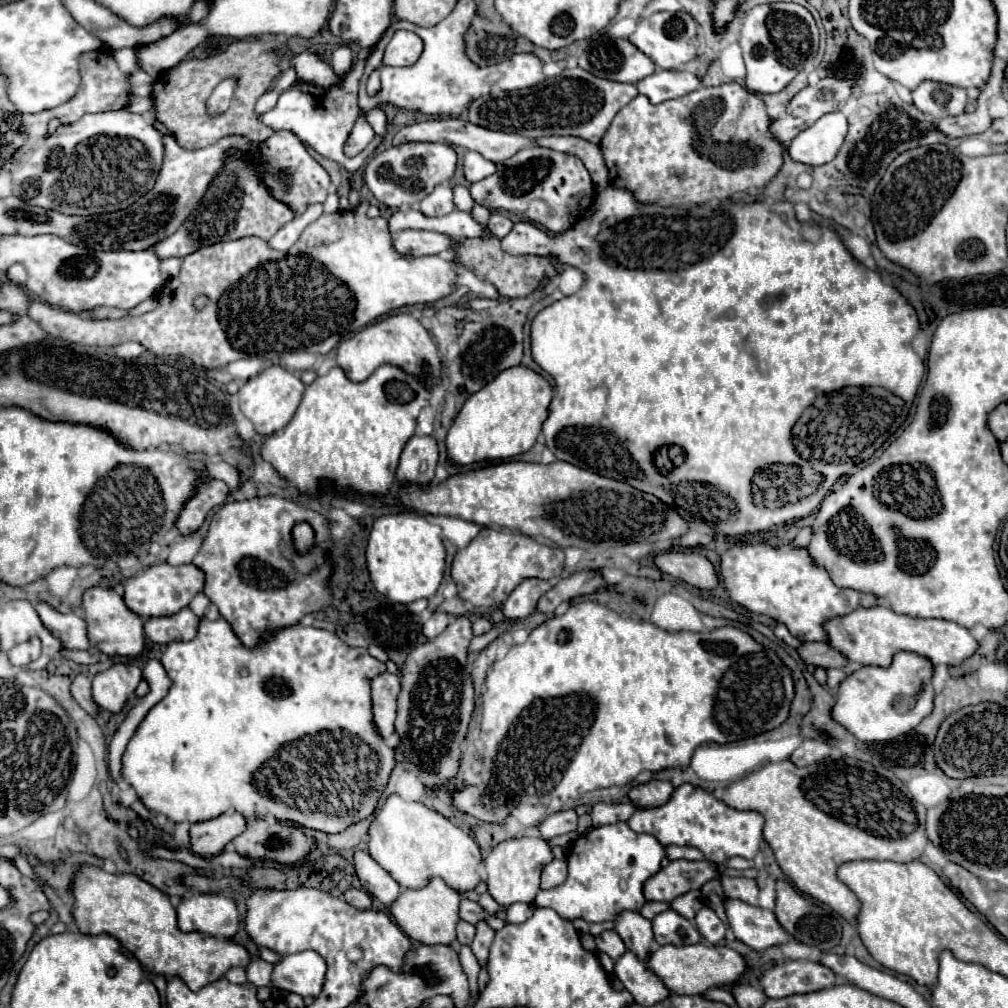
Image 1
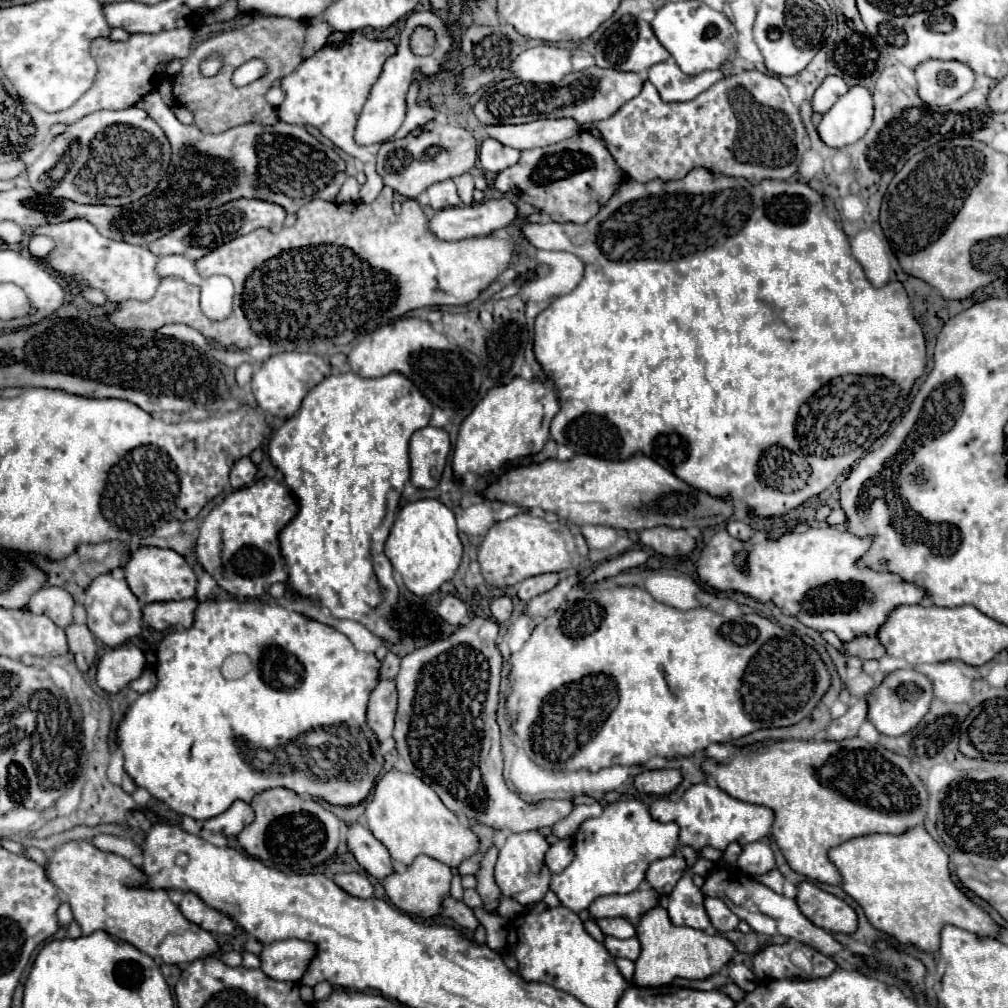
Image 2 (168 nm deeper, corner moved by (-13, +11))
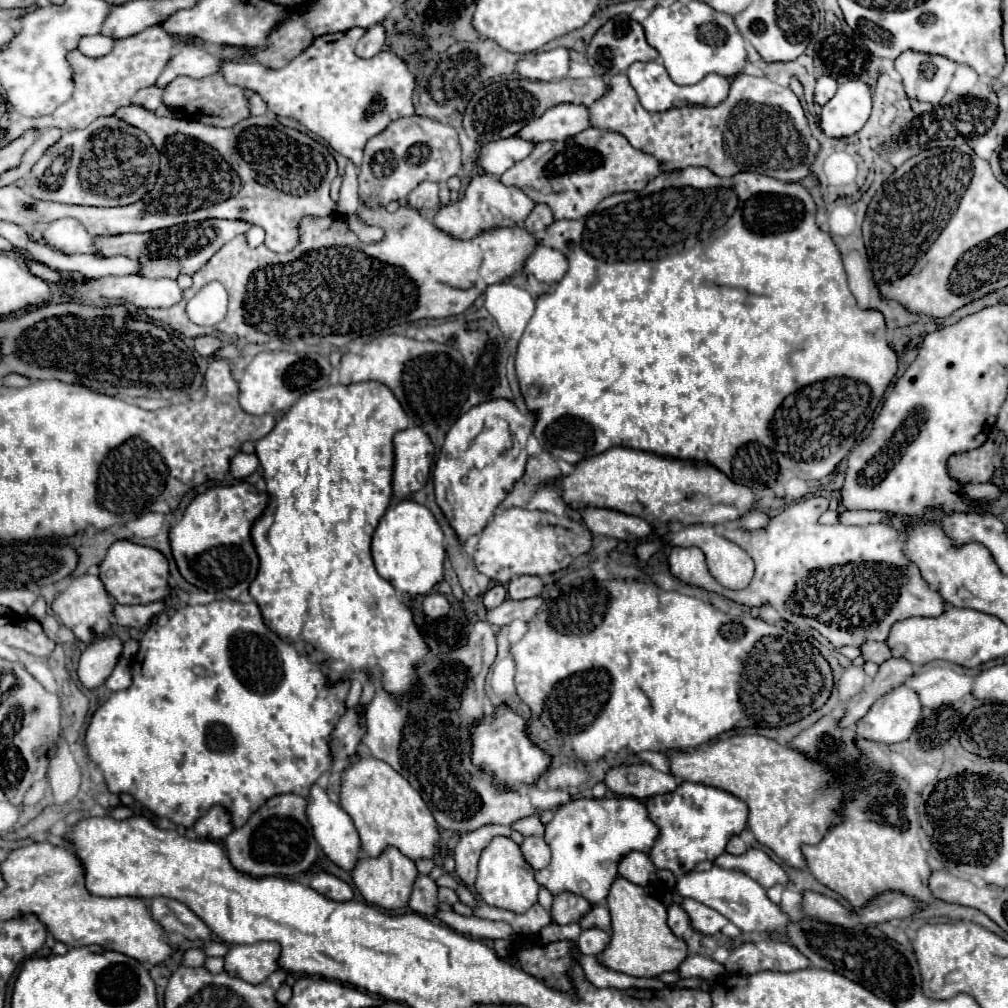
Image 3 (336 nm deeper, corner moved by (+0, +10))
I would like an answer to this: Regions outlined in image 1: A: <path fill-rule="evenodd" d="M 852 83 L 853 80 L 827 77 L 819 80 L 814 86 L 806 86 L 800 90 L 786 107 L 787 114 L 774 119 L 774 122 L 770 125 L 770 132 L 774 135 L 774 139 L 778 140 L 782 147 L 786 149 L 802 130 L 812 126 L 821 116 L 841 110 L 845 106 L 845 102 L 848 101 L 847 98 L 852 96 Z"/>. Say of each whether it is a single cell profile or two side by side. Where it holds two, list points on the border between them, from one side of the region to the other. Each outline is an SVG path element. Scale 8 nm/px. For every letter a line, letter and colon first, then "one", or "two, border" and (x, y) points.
A: one

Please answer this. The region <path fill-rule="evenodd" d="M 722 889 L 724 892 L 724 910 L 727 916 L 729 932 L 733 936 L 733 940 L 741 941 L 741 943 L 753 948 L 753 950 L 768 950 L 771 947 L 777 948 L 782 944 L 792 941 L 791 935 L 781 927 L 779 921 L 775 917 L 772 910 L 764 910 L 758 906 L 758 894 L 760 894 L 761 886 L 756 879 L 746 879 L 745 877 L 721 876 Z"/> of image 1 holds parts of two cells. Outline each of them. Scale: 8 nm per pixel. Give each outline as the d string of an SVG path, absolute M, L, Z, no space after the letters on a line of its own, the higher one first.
M721 876L722 889L726 898L732 898L758 906L758 894L760 894L761 886L756 879L746 879L745 877Z
M725 898L724 910L727 916L729 932L733 940L753 948L768 950L792 941L791 935L781 927L772 910L752 906L741 900Z

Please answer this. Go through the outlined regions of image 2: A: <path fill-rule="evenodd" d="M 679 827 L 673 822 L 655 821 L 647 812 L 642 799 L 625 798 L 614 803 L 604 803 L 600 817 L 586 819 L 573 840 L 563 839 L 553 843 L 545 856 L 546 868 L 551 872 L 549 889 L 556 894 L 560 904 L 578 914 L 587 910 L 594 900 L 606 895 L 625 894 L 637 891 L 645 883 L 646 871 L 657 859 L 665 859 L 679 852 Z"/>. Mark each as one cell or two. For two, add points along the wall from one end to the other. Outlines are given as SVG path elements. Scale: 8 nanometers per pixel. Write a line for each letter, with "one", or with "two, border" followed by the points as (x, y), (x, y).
A: two, border (573, 840), (573, 858), (560, 872), (551, 874)

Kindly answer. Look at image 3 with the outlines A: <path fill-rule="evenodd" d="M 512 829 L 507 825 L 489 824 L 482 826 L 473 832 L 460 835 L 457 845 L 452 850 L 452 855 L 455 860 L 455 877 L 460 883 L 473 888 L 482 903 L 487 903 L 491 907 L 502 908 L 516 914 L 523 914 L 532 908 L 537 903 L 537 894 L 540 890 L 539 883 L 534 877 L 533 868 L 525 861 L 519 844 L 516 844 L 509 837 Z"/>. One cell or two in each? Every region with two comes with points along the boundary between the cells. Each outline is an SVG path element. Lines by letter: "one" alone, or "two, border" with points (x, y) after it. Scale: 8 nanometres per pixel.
A: two, border (508, 837), (496, 836), (480, 852), (473, 887)

